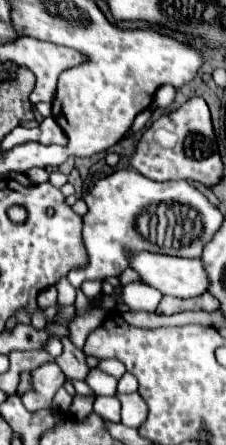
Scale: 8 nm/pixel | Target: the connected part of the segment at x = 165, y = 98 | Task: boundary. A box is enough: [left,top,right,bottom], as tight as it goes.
[155,84,175,108]

